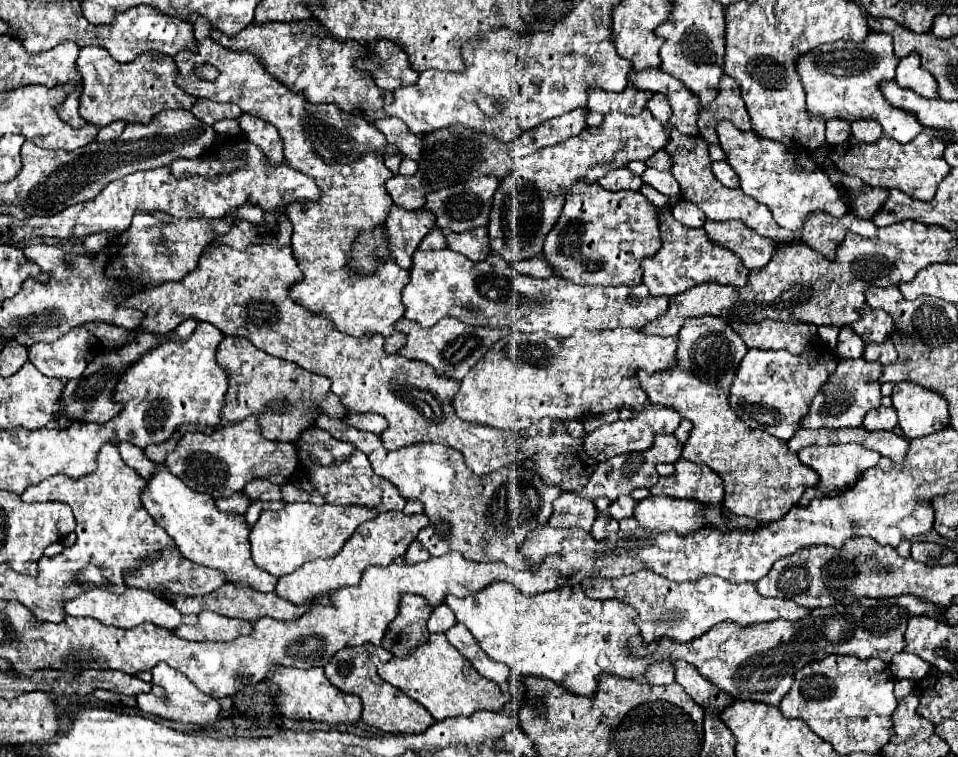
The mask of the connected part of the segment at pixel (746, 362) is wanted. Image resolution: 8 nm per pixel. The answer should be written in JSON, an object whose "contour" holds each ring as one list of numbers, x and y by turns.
{"contour":[[748,350,730,388,730,408,750,428,788,440,800,430,800,418,808,414,808,402,820,392,836,364,838,358,830,350,804,352,800,356,786,350]]}

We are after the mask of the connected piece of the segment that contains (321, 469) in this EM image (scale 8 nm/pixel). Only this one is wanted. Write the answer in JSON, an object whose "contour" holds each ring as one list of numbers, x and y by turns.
{"contour":[[354,450,348,456,348,460,336,462,332,466,322,466,318,460,314,460,306,468,306,474,308,474,308,482,314,486,314,490,318,490,318,494,324,496,326,502,330,502,330,504,360,504,360,506,376,508,378,512,402,510,406,504,406,500,400,496,398,488,392,482,388,482,372,472,368,458,360,450]]}

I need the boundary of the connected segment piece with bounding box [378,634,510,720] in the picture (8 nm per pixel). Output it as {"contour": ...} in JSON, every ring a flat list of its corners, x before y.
{"contour":[[430,634,424,646,412,648,412,652,404,658,392,656,390,662,378,666,380,678,402,690,406,696,422,704,434,720,444,720,450,716,472,716,480,710,502,712,510,702,510,694,506,694,498,684,488,678,482,678,448,640,444,634]]}

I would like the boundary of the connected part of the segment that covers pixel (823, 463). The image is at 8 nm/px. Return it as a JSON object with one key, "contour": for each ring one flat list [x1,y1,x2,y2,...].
{"contour":[[832,444,832,446,806,446,804,450,798,452,798,458,802,464,814,468,820,474,818,488,824,490,828,496,834,496,838,494,838,490,846,490,848,486,852,486,862,470,876,466,880,454,856,444]]}

